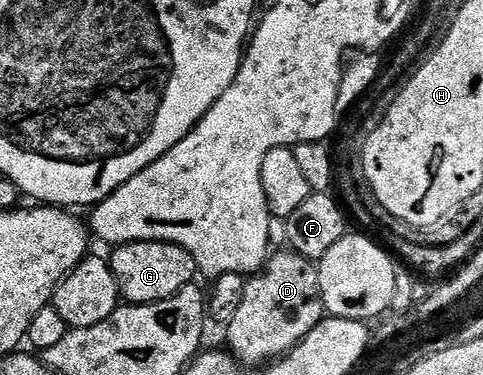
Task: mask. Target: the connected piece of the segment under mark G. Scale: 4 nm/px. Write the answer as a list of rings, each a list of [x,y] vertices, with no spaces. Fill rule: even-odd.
[[[127,242],[124,246],[117,246],[110,254],[110,268],[116,277],[115,282],[120,285],[120,296],[125,303],[133,307],[151,306],[153,302],[167,302],[175,299],[176,293],[183,286],[192,282],[192,277],[197,277],[196,261],[186,248],[175,246],[169,242]]]

